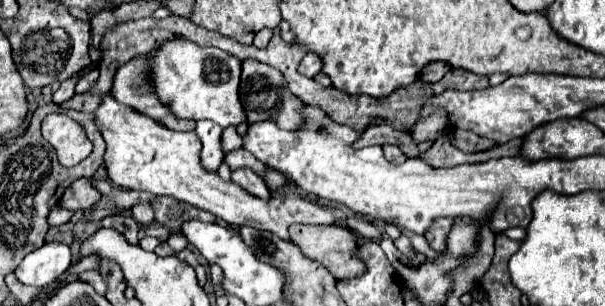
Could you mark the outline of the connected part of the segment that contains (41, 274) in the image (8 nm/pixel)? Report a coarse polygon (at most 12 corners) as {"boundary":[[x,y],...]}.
{"boundary":[[50,242],[16,268],[22,284],[44,288],[72,262],[70,248]]}

